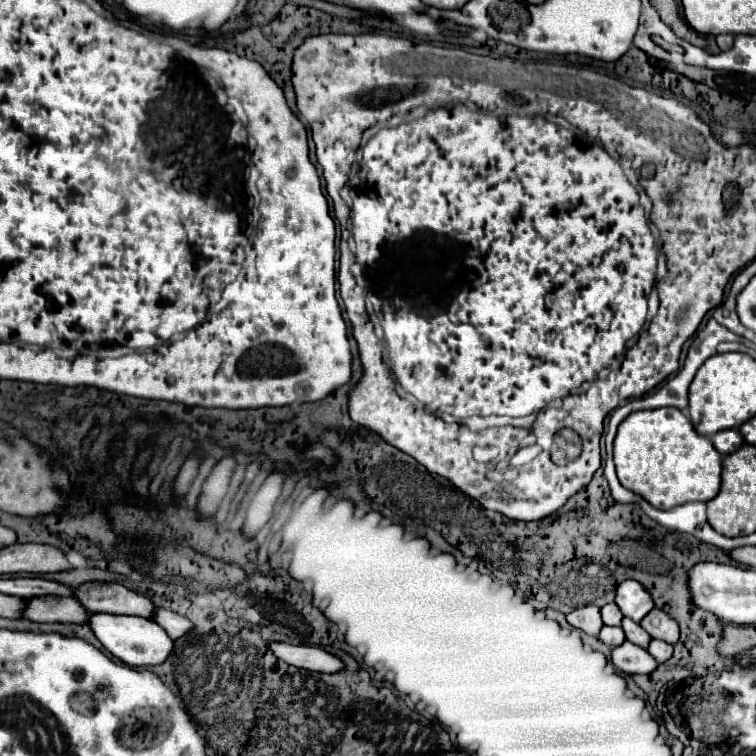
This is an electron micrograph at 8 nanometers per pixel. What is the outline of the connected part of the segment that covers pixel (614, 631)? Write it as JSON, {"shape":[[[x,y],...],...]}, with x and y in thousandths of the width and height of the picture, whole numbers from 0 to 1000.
{"shape":[[[798,829],[790,845],[792,845],[792,848],[798,848],[800,853],[816,856],[816,853],[821,853],[821,851],[827,848],[827,837],[824,837],[824,832],[821,832],[821,829]]]}

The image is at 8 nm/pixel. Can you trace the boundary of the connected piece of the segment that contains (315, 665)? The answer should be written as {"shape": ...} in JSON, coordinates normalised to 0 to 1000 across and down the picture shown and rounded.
{"shape":[[[356,851],[356,858],[364,864],[366,872],[396,885],[419,890],[448,890],[451,885],[456,885],[456,877],[448,869],[433,864],[427,856]]]}

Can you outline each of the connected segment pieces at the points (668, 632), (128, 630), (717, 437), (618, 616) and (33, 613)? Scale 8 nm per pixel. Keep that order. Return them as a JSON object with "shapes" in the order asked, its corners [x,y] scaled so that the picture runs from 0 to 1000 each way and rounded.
{"shapes":[[[[866,803],[861,806],[853,819],[848,821],[848,829],[864,843],[864,845],[877,845],[888,853],[893,853],[898,848],[898,827],[893,824],[890,816],[885,816],[885,811],[880,811],[877,806]]],[[[123,811],[123,816],[118,816],[118,829],[134,848],[134,853],[171,882],[210,880],[221,872],[221,866],[229,858],[229,848],[224,845],[224,840],[210,827],[205,827],[200,819],[192,816],[176,816],[176,813],[155,816],[142,811]]],[[[959,567],[959,570],[954,570],[954,573],[946,573],[946,575],[940,578],[940,583],[943,583],[946,594],[948,594],[954,602],[964,602],[964,599],[975,597],[975,594],[985,586],[983,578],[980,578],[980,573],[978,573],[975,567]]],[[[806,798],[806,800],[795,803],[795,816],[798,816],[800,827],[821,827],[824,811],[821,811],[821,806],[813,798]]],[[[60,787],[36,792],[30,819],[52,824],[115,824],[118,811],[97,790]]]]}

